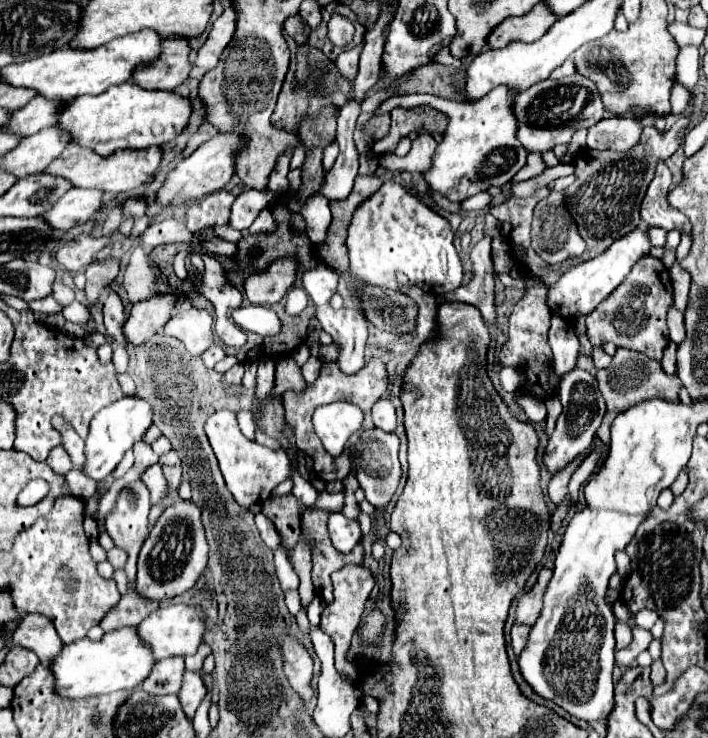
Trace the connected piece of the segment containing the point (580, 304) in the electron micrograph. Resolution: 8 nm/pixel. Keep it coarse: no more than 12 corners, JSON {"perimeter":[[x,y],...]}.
{"perimeter":[[638,226],[548,290],[552,314],[590,314],[652,248]]}

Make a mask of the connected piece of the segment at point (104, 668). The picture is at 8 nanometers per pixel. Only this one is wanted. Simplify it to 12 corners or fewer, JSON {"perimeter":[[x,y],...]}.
{"perimeter":[[136,626],[82,638],[50,666],[84,698],[134,690],[154,666]]}

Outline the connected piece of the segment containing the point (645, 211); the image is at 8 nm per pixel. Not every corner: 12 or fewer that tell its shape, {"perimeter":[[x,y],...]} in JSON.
{"perimeter":[[656,166],[640,206],[646,226],[690,232],[688,218],[666,200],[672,172]]}

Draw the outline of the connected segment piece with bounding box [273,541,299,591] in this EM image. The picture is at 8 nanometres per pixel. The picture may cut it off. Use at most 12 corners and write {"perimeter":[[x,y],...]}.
{"perimeter":[[282,541],[274,552],[276,576],[283,591],[296,589],[299,578]]}

